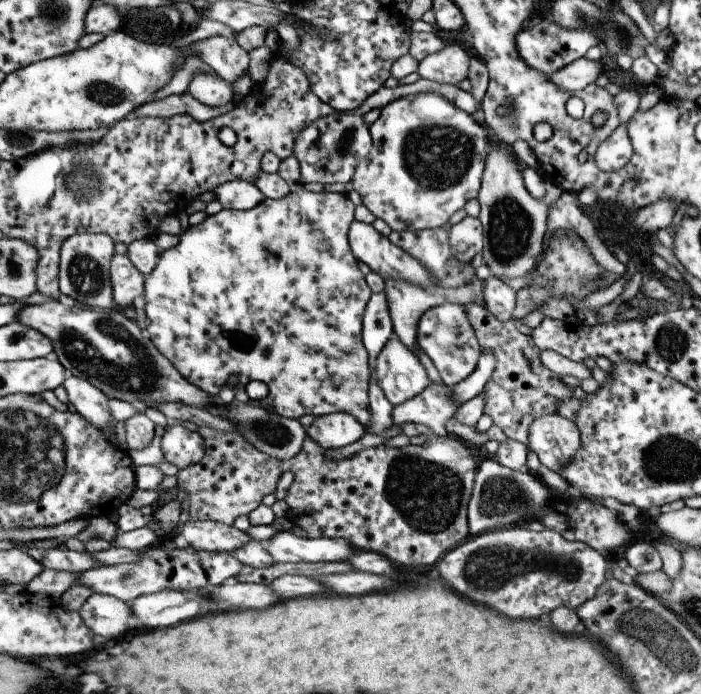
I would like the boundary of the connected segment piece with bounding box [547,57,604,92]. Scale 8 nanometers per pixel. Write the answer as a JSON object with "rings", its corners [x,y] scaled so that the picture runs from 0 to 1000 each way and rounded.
{"rings":[[[830,82],[807,95],[807,98],[796,101],[793,107],[785,107],[780,112],[787,115],[793,124],[799,124],[799,130],[823,133],[847,120],[860,104],[862,99],[856,85],[840,86]]]}

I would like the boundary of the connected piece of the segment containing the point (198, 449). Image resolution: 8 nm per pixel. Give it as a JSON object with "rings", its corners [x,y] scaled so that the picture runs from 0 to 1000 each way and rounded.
{"rings":[[[237,614],[235,624],[228,634],[234,663],[261,676],[288,663],[292,656],[292,643],[288,628],[265,614]]]}

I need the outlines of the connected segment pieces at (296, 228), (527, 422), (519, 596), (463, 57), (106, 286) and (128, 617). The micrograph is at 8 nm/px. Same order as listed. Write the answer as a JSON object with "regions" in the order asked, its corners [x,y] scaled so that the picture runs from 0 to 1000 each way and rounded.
{"regions":[[[[428,271],[425,277],[414,275],[408,285],[399,288],[377,287],[357,303],[318,301],[310,308],[295,311],[281,324],[270,324],[258,337],[254,353],[228,363],[223,386],[207,399],[205,421],[208,429],[208,458],[211,470],[207,480],[220,499],[248,526],[248,530],[277,556],[291,562],[307,573],[325,553],[325,545],[342,542],[334,556],[335,576],[357,582],[359,576],[350,565],[350,556],[359,548],[371,548],[382,556],[382,568],[369,579],[372,586],[392,592],[405,602],[425,604],[434,597],[459,599],[489,594],[505,599],[519,617],[528,608],[526,556],[528,530],[525,509],[518,494],[518,455],[531,421],[519,402],[521,396],[511,386],[509,372],[498,353],[498,331],[506,316],[506,297],[495,278],[472,278],[464,274],[448,278]]],[[[662,438],[670,470],[676,473],[685,504],[699,504],[708,516],[702,545],[690,558],[690,595],[696,597],[728,634],[755,643],[756,614],[763,602],[797,597],[796,582],[807,573],[819,573],[819,562],[802,550],[802,542],[785,536],[770,519],[770,503],[756,483],[748,483],[730,461],[713,464],[693,442]]],[[[743,758],[716,761],[675,772],[641,793],[622,813],[619,829],[635,841],[639,839],[656,856],[665,856],[676,867],[702,873],[705,879],[728,890],[767,890],[776,882],[787,882],[799,873],[820,879],[845,865],[853,847],[864,836],[866,807],[856,795],[830,780],[810,780],[802,769],[785,762],[757,765]]],[[[642,63],[603,84],[595,105],[628,121],[650,122],[668,114],[669,81],[653,63]]],[[[111,336],[96,343],[86,357],[84,419],[103,428],[116,442],[160,447],[161,415],[157,401],[158,372],[165,357],[154,337]]],[[[130,856],[113,882],[121,902],[148,919],[171,916],[177,908],[188,911],[194,903],[188,873],[163,859]]]]}

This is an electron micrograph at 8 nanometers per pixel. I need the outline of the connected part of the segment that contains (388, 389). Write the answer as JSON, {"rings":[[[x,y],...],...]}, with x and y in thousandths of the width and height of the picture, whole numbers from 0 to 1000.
{"rings":[[[562,480],[553,493],[545,501],[545,507],[539,510],[536,516],[536,548],[539,548],[539,556],[544,556],[545,565],[553,573],[553,579],[558,579],[561,585],[568,582],[576,582],[576,579],[596,571],[599,565],[615,552],[608,539],[605,526],[599,523],[595,510],[591,510],[586,504],[582,504],[571,488]]]}

